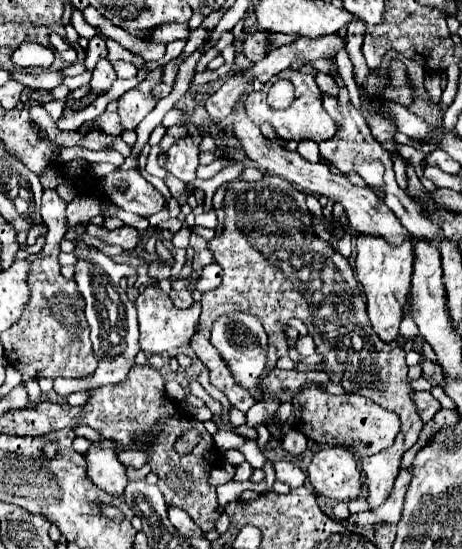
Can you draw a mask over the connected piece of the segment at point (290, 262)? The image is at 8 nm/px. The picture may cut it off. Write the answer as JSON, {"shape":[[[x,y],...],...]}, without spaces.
{"shape":[[[265,176],[259,182],[233,180],[225,192],[223,212],[223,232],[207,244],[215,262],[223,268],[223,282],[215,290],[203,292],[201,320],[191,338],[193,352],[211,370],[211,384],[225,392],[237,410],[247,412],[255,404],[255,398],[251,398],[245,388],[237,386],[223,356],[211,344],[213,322],[233,310],[247,312],[261,320],[267,332],[265,350],[268,362],[261,375],[265,378],[276,366],[277,358],[288,355],[283,326],[291,318],[299,318],[309,328],[309,336],[315,340],[315,348],[317,354],[323,356],[323,364],[335,378],[339,378],[339,384],[347,394],[361,394],[383,408],[395,410],[401,418],[401,438],[397,438],[389,450],[381,450],[361,462],[367,478],[367,504],[373,510],[379,508],[387,502],[393,490],[403,454],[417,442],[423,428],[407,376],[405,350],[401,350],[395,340],[381,342],[373,332],[367,318],[367,302],[355,278],[355,270],[345,256],[313,234],[305,194],[293,188],[293,184],[279,176]]]}

